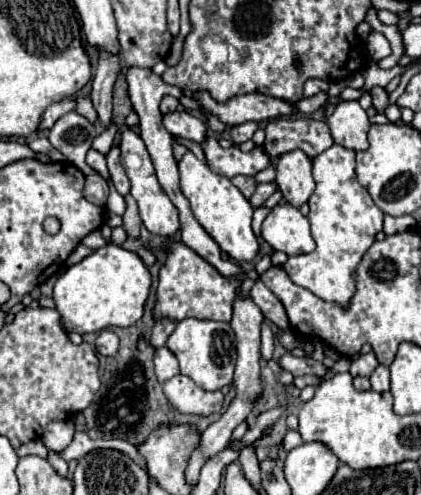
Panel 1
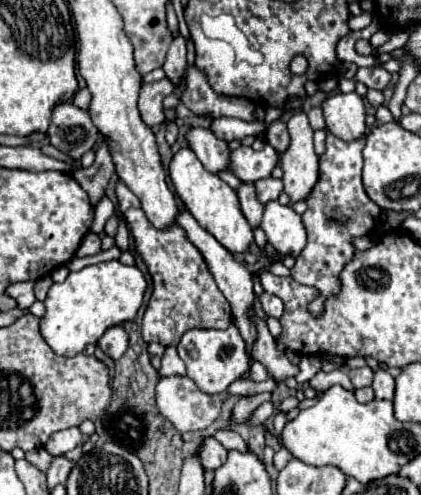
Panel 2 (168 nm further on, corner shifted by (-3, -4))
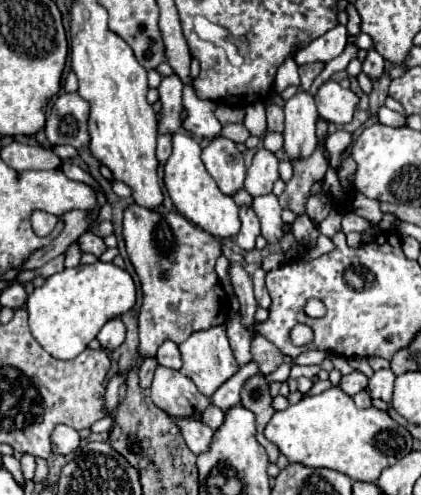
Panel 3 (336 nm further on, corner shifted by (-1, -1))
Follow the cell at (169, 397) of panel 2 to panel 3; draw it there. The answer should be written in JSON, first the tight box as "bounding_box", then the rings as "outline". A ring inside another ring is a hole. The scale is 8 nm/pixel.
{"bounding_box":[151,366,211,418],"outline":[[[157,366],[155,370],[151,400],[169,416],[181,418],[199,418],[201,412],[211,404],[211,398],[201,394],[187,376],[165,366]]]}

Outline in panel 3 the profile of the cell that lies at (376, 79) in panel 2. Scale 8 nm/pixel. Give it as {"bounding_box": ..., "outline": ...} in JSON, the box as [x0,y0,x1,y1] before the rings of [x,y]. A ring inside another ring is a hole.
{"bounding_box":[363,50,385,80],"outline":[[[369,50],[365,62],[363,62],[363,72],[371,78],[371,80],[377,80],[383,76],[385,72],[385,60],[381,54],[377,54],[375,50]]]}

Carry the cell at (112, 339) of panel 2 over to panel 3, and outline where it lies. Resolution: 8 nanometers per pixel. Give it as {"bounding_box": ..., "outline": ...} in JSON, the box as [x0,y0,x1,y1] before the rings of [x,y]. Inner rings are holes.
{"bounding_box":[97,318,125,352],"outline":[[[121,318],[109,320],[101,328],[101,332],[97,334],[97,340],[99,340],[103,350],[109,350],[109,352],[117,350],[123,344],[123,340],[125,340],[125,324],[121,322]]]}

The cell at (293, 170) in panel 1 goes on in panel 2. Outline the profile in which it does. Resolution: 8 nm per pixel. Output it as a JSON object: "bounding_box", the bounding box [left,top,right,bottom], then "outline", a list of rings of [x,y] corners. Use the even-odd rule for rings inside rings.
{"bounding_box":[281,109,319,203],"outline":[[[301,109],[293,111],[293,117],[287,121],[287,129],[291,143],[289,149],[281,153],[281,167],[285,193],[295,203],[307,199],[315,187],[319,177],[319,159],[313,149],[313,129]]]}

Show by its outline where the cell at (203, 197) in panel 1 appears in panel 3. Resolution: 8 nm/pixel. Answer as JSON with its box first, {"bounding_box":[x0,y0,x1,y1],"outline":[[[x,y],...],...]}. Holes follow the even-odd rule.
{"bounding_box":[163,132,241,240],"outline":[[[175,132],[173,134],[173,154],[165,162],[165,174],[163,174],[165,188],[167,188],[175,208],[195,226],[199,226],[201,230],[205,230],[217,238],[223,238],[223,240],[237,236],[237,232],[241,228],[239,206],[235,204],[235,200],[231,196],[227,196],[219,190],[217,182],[205,170],[199,156],[201,156],[201,146],[191,136],[187,136],[183,132]]]}

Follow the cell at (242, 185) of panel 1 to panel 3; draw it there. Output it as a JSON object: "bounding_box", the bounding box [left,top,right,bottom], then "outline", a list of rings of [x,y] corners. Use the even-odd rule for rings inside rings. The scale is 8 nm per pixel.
{"bounding_box":[237,206,261,250],"outline":[[[241,206],[239,208],[239,218],[241,218],[241,230],[237,234],[237,244],[243,250],[253,250],[255,248],[255,240],[261,234],[261,226],[259,226],[259,218],[253,212],[251,206]]]}

